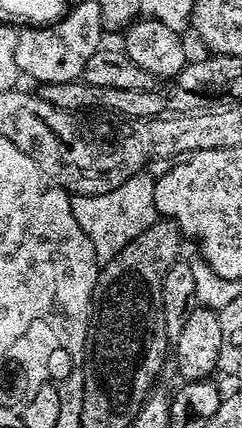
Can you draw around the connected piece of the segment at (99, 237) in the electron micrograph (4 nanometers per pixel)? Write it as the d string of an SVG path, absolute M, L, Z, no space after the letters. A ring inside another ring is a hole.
M138 174L127 178L123 186L111 190L107 194L98 196L73 196L71 199L71 210L75 214L75 222L91 238L91 246L95 250L98 261L110 260L131 238L139 238L147 226L151 226L158 220L157 207L155 206L155 180L151 175Z

